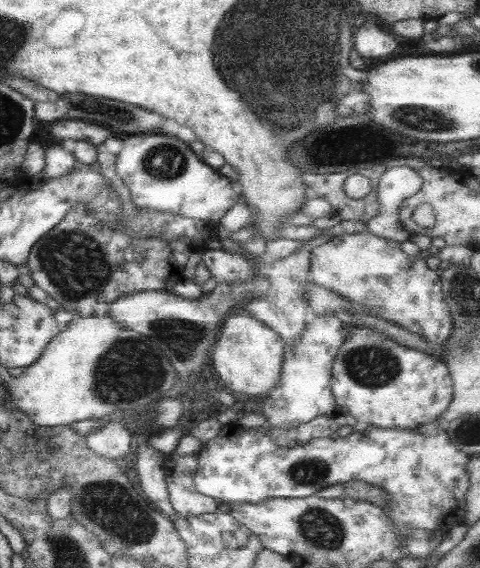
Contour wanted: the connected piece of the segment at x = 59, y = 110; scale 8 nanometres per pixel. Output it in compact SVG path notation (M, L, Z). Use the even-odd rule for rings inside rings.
M67 95L61 97L59 101L51 103L35 102L34 119L37 121L45 121L45 123L53 123L59 119L81 119L87 123L95 123L95 125L103 125L111 131L111 137L123 139L125 135L135 135L135 133L157 134L160 133L161 116L150 111L145 111L141 107L129 105L129 103L119 103L119 101L111 101L111 99L103 99L103 97L91 97L91 95Z

